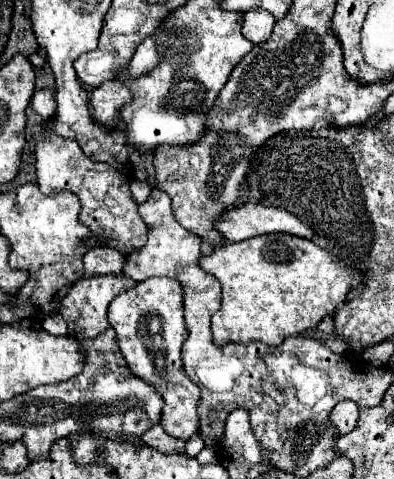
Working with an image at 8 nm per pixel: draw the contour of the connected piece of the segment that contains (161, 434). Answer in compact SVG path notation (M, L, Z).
M156 424L148 432L144 432L144 443L164 454L184 452L184 444L186 444L184 440L176 440L172 436L168 436L160 424Z

